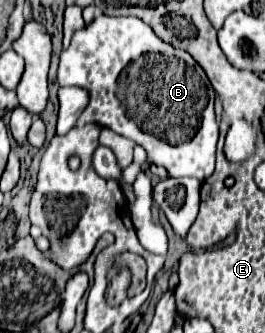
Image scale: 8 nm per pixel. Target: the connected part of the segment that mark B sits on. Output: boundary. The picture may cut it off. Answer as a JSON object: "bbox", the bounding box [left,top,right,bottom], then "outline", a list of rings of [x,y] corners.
{"bbox":[57,16,219,180],"outline":[[[97,16],[85,30],[75,32],[71,46],[63,50],[57,82],[59,86],[81,86],[91,94],[89,106],[79,116],[77,126],[95,122],[115,130],[125,138],[135,140],[147,150],[149,160],[157,166],[165,166],[173,178],[193,176],[205,180],[213,174],[215,146],[219,136],[219,126],[213,110],[215,90],[211,88],[211,82],[207,80],[203,68],[199,68],[189,52],[177,50],[171,44],[159,40],[159,36],[155,36],[151,26],[147,26],[143,20]]]}

